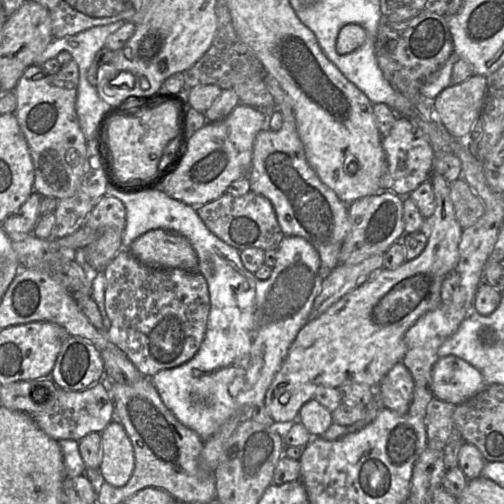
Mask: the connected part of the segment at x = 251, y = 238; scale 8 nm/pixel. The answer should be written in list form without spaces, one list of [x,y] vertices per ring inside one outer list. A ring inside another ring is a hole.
[[[251,191],[243,196],[224,193],[218,199],[195,207],[195,209],[214,235],[239,251],[247,248],[276,251],[284,238],[272,203],[267,198]]]

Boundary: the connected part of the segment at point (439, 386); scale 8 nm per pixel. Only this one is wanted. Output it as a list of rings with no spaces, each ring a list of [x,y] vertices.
[[[448,355],[439,358],[432,369],[432,392],[439,400],[460,405],[486,387],[481,372],[465,360]]]

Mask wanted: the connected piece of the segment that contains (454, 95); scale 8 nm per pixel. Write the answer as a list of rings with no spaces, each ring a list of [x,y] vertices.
[[[477,74],[460,84],[448,86],[432,101],[436,120],[452,137],[469,135],[481,116],[486,91],[486,77]]]

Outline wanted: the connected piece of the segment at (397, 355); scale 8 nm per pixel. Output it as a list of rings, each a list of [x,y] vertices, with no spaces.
[[[432,172],[429,181],[433,187],[434,196],[435,196],[435,211],[434,214],[430,220],[430,226],[428,230],[428,242],[425,247],[425,249],[422,251],[422,253],[416,257],[413,260],[405,261],[402,265],[397,267],[393,270],[388,269],[382,269],[379,272],[377,272],[370,280],[368,280],[366,283],[364,283],[362,286],[354,289],[350,293],[343,296],[340,300],[338,300],[335,304],[333,304],[326,312],[324,312],[322,315],[320,315],[317,318],[309,319],[305,325],[301,328],[299,331],[297,337],[291,344],[289,351],[287,353],[287,356],[285,360],[283,361],[279,371],[273,378],[264,399],[264,405],[269,412],[270,416],[274,420],[275,424],[280,427],[280,429],[285,428],[289,424],[297,421],[299,410],[301,407],[311,400],[314,397],[315,391],[319,386],[327,386],[327,387],[333,387],[338,388],[341,385],[345,383],[361,383],[366,384],[370,386],[373,389],[376,389],[376,387],[379,385],[381,380],[384,378],[384,376],[390,371],[390,369],[397,363],[402,362],[406,351],[407,346],[405,343],[405,333],[407,330],[425,313],[435,310],[438,308],[438,306],[441,304],[441,285],[445,278],[445,276],[454,270],[458,264],[459,261],[459,242],[461,240],[461,235],[463,232],[463,228],[460,226],[459,222],[457,221],[457,218],[455,216],[455,210],[453,203],[450,199],[450,187],[449,183],[446,181],[446,179],[436,172]]]

